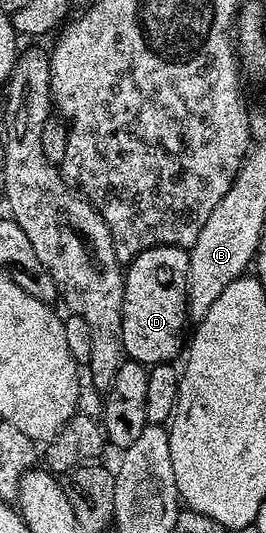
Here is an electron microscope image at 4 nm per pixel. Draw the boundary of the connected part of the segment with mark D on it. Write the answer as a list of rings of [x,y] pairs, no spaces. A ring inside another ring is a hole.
[[[151,248],[145,252],[139,252],[127,265],[124,274],[124,297],[122,298],[122,342],[124,343],[124,355],[127,359],[137,360],[140,364],[151,366],[154,364],[167,364],[175,361],[176,355],[181,355],[186,344],[186,332],[184,336],[184,324],[189,323],[188,318],[188,252],[183,248]]]

